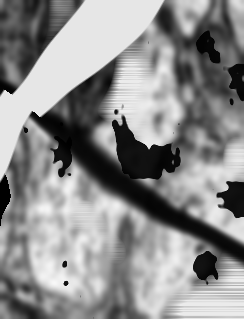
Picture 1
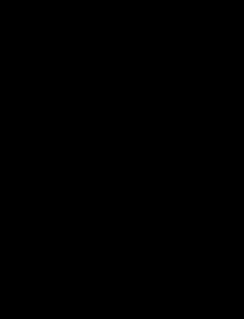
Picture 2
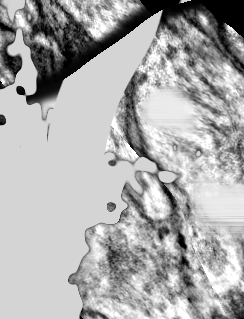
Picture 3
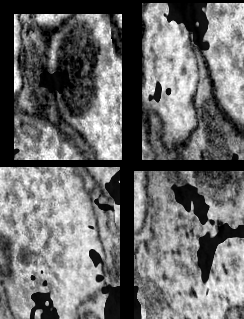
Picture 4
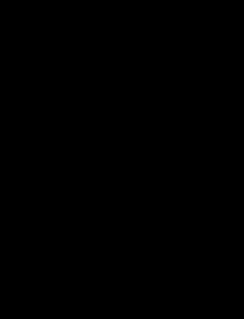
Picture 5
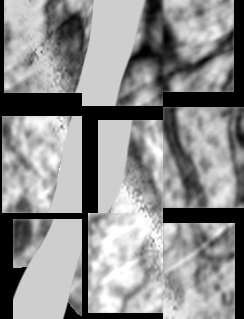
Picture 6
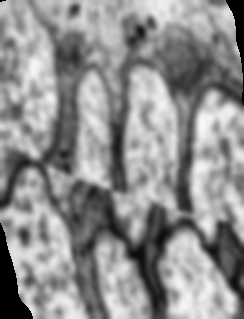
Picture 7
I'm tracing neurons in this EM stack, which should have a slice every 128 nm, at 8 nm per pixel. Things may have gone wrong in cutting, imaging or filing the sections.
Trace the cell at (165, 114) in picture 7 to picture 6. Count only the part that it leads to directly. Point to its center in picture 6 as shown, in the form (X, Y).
(200, 131)

